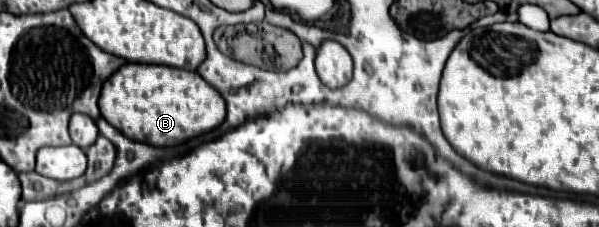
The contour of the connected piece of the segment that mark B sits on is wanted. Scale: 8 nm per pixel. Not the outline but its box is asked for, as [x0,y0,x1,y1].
[100,63,226,147]

